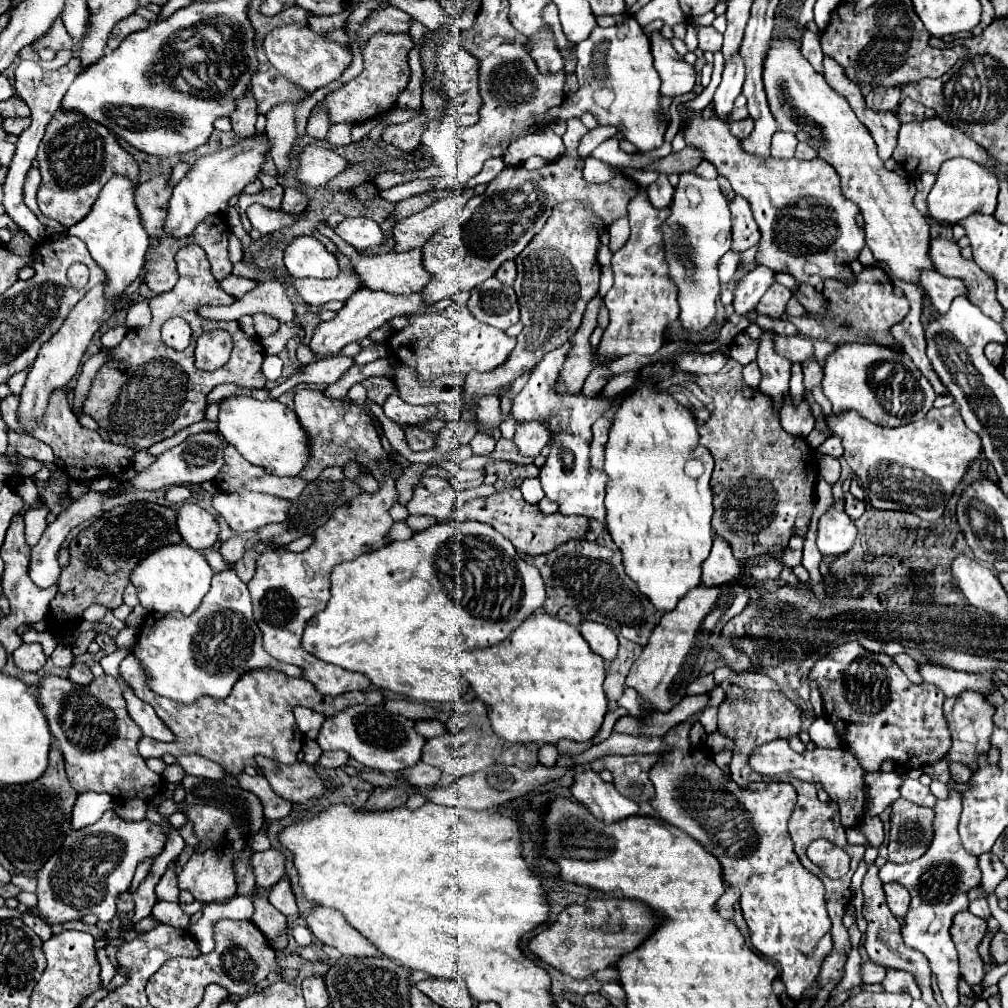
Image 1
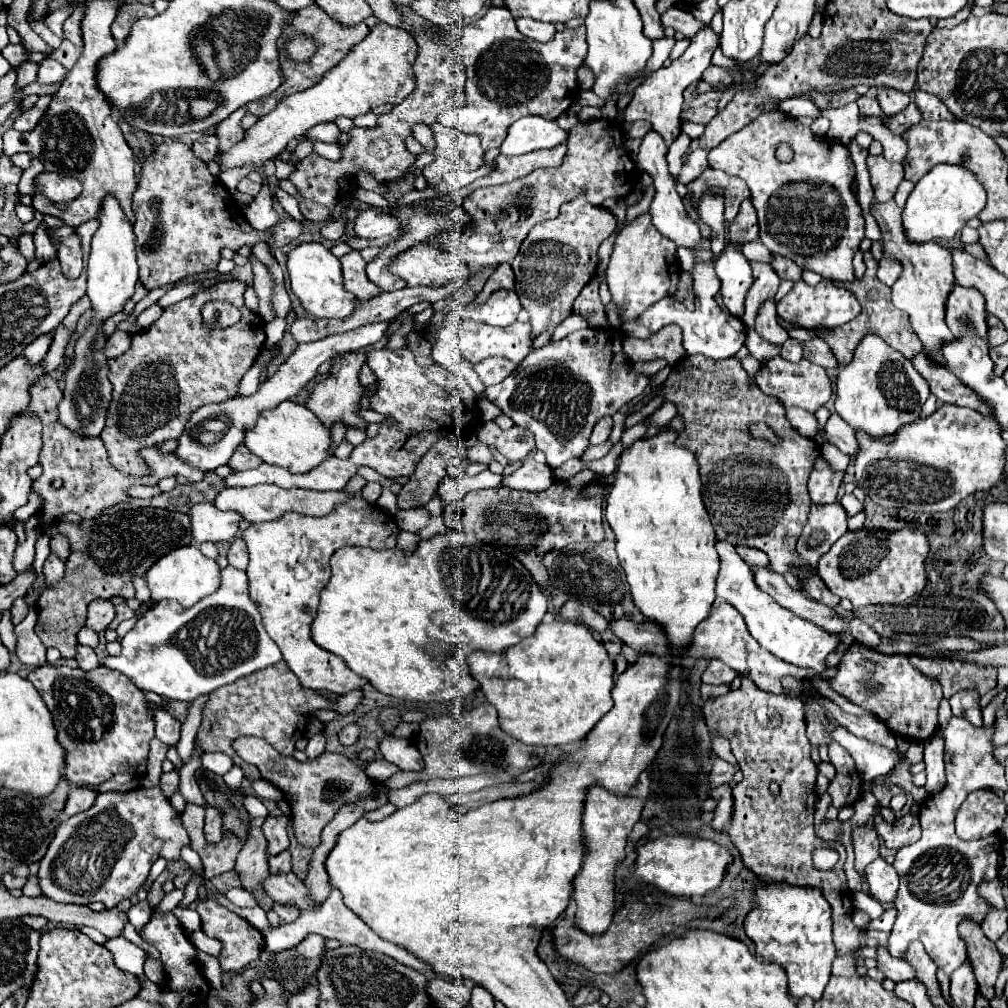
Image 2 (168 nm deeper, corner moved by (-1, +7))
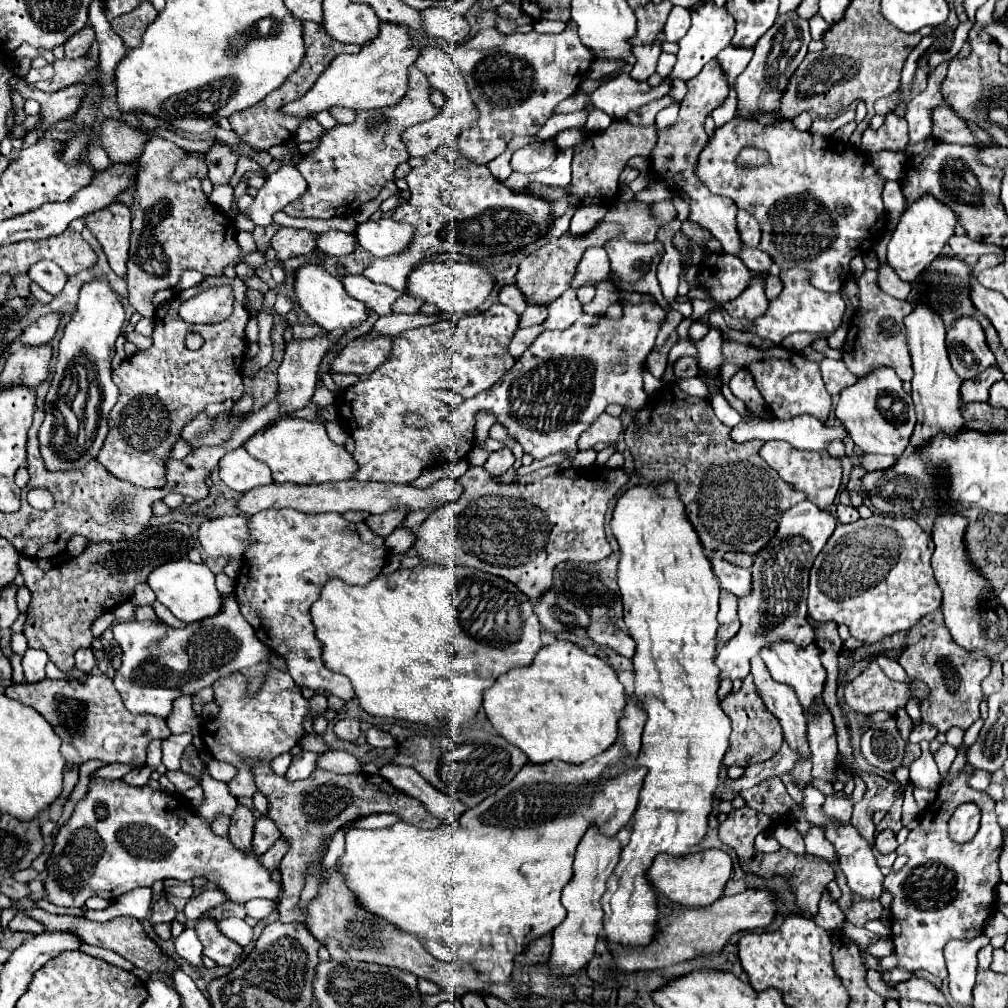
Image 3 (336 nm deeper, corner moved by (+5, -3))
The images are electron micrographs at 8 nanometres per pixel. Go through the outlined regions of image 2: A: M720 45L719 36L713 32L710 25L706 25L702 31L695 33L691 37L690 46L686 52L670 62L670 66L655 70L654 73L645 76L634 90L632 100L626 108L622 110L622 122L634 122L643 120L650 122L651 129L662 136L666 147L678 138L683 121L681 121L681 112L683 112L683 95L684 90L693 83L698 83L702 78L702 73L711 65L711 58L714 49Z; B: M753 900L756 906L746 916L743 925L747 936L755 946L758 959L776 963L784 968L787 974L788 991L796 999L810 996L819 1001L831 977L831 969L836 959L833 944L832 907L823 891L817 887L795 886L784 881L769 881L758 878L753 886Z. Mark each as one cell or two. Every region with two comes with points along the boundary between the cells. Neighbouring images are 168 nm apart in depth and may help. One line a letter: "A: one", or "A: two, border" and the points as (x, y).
A: one
B: one

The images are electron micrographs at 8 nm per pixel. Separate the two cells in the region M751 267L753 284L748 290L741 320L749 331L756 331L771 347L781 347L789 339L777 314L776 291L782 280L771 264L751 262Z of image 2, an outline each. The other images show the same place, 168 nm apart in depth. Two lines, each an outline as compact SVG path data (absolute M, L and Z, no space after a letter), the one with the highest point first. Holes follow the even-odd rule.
M751 262L753 268L753 284L746 296L745 311L742 315L742 322L749 331L755 331L756 317L759 308L764 305L767 299L776 299L776 291L782 280L774 271L771 264Z
M767 299L759 308L755 331L760 338L771 344L771 347L781 347L789 339L787 329L778 321L776 299Z

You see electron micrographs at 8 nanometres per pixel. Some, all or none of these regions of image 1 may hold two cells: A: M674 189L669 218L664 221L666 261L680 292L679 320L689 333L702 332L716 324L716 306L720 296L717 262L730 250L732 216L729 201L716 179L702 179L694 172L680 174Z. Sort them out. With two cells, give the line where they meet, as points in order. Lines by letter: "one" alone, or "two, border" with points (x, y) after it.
A: one

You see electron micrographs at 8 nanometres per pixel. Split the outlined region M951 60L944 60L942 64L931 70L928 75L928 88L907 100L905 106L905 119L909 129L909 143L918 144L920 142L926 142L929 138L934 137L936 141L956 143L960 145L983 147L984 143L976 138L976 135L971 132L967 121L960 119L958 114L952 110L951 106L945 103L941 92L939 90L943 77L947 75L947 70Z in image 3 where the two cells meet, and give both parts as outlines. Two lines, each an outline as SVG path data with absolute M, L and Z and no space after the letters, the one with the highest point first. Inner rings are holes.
M944 60L942 64L931 70L928 75L928 88L916 97L910 97L907 100L905 119L909 129L909 143L913 145L925 143L933 137L932 112L945 104L939 88L943 77L947 75L950 62L951 60Z
M945 103L932 112L933 137L936 141L983 147L984 143L971 132L967 121L960 119L951 106Z

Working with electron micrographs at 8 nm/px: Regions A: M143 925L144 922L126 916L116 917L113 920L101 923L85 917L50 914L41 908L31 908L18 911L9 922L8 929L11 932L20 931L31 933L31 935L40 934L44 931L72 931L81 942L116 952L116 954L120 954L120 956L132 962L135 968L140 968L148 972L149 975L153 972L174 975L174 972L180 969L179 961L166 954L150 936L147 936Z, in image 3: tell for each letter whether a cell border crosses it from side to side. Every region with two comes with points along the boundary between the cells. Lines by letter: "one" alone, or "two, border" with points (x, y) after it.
A: two, border (22, 913), (30, 915), (39, 921), (45, 930)

